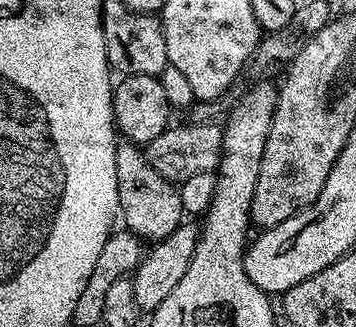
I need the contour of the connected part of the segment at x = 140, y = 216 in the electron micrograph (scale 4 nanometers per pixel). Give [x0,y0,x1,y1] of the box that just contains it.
[116,141,184,243]

